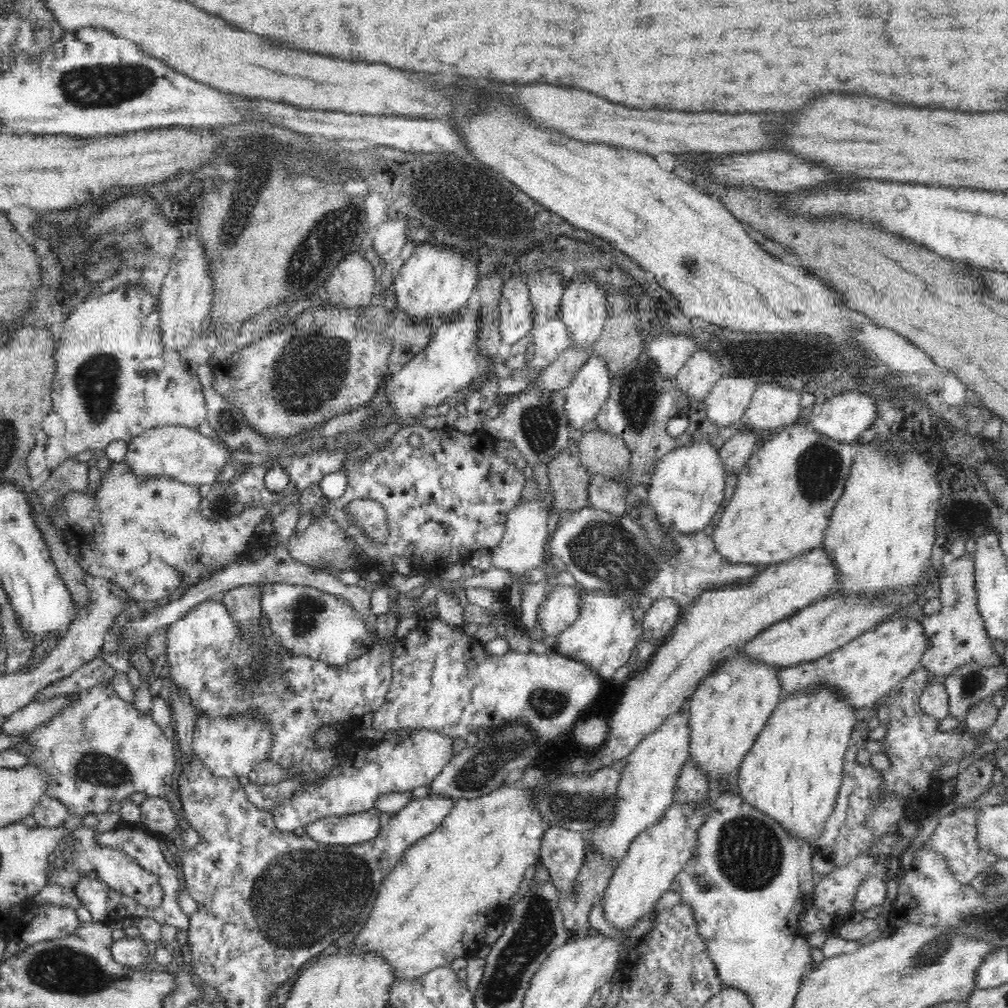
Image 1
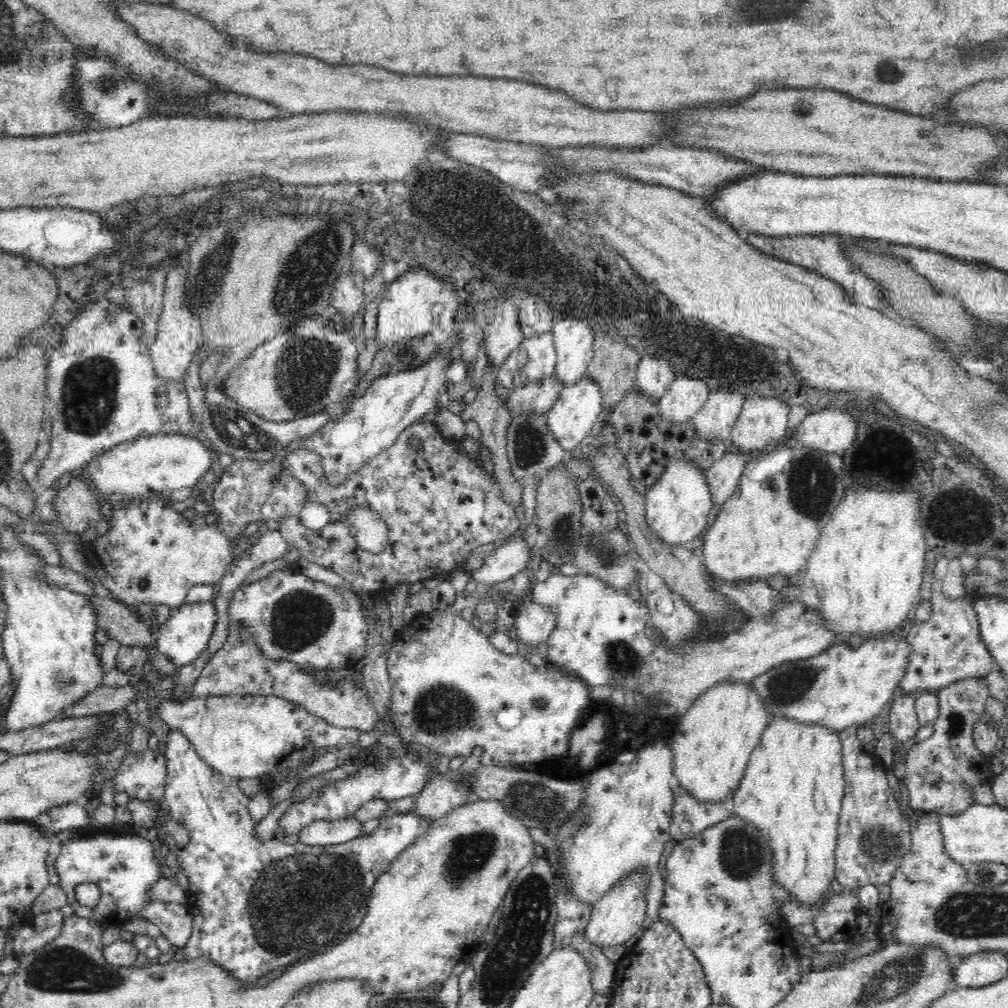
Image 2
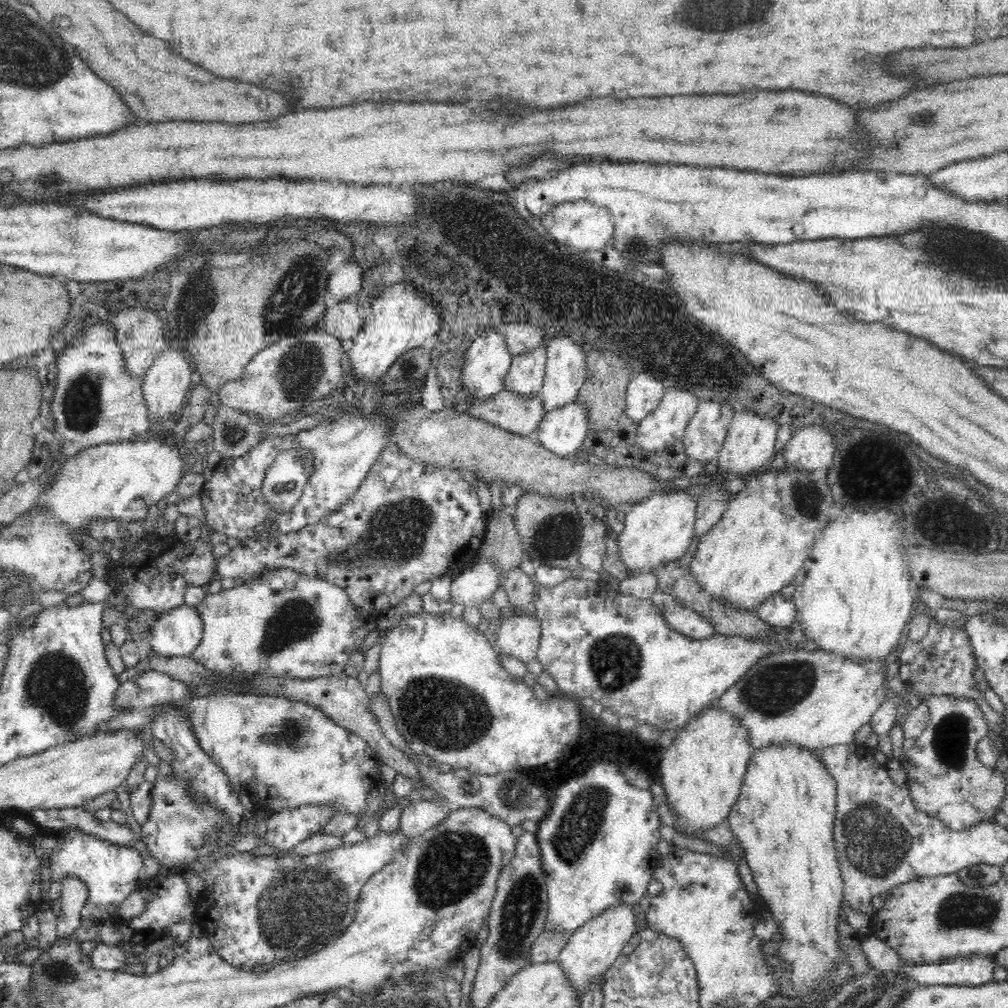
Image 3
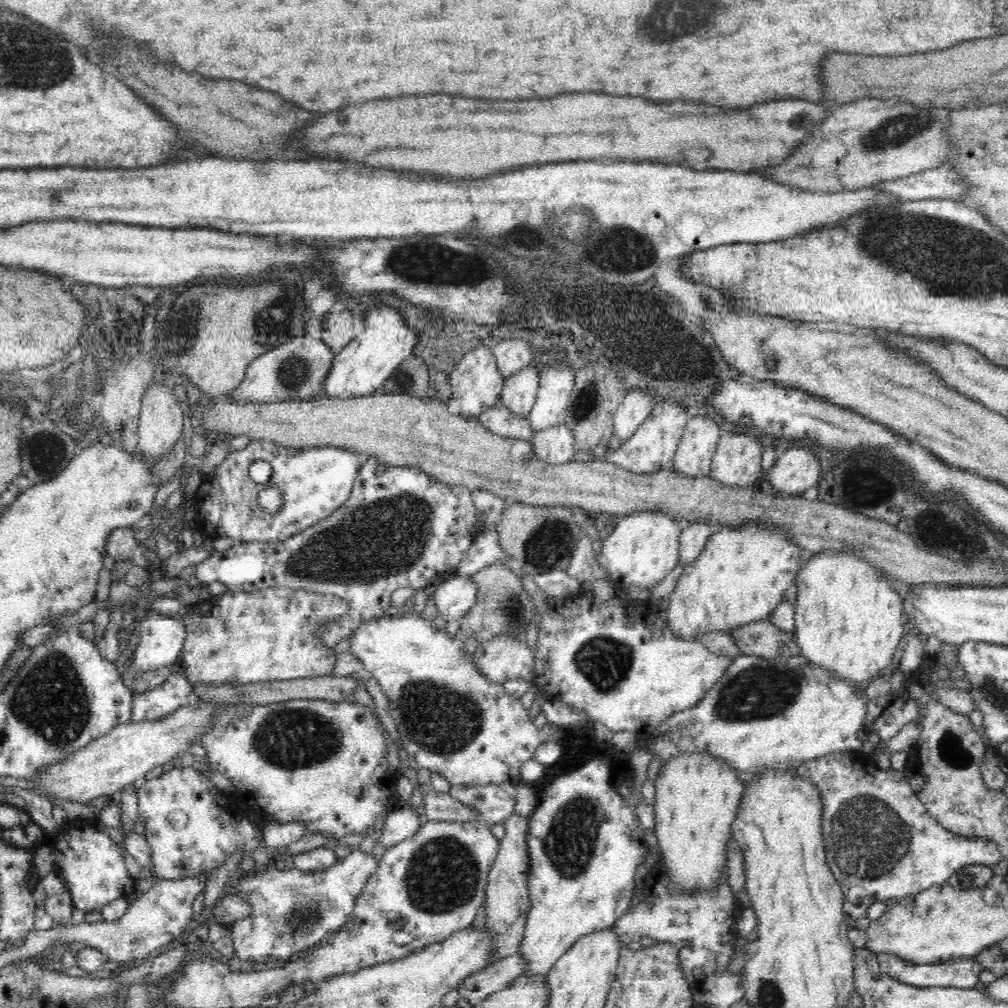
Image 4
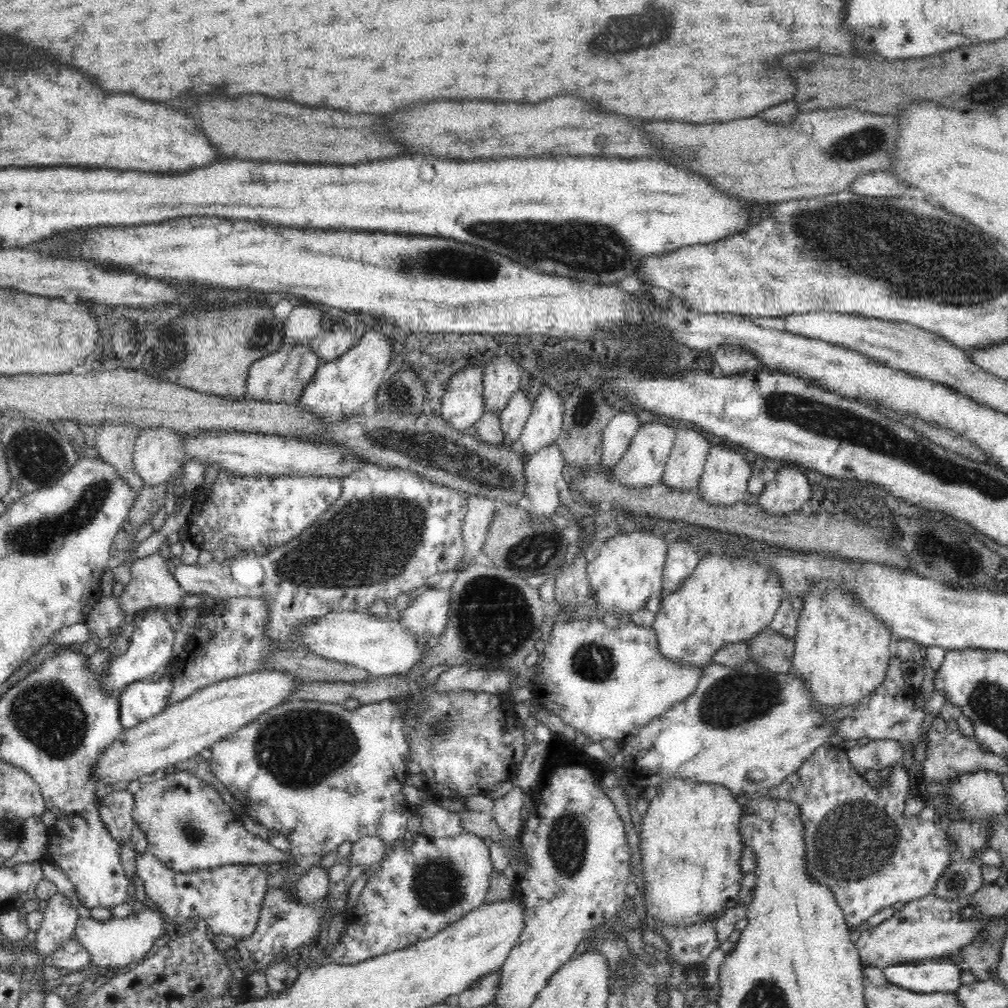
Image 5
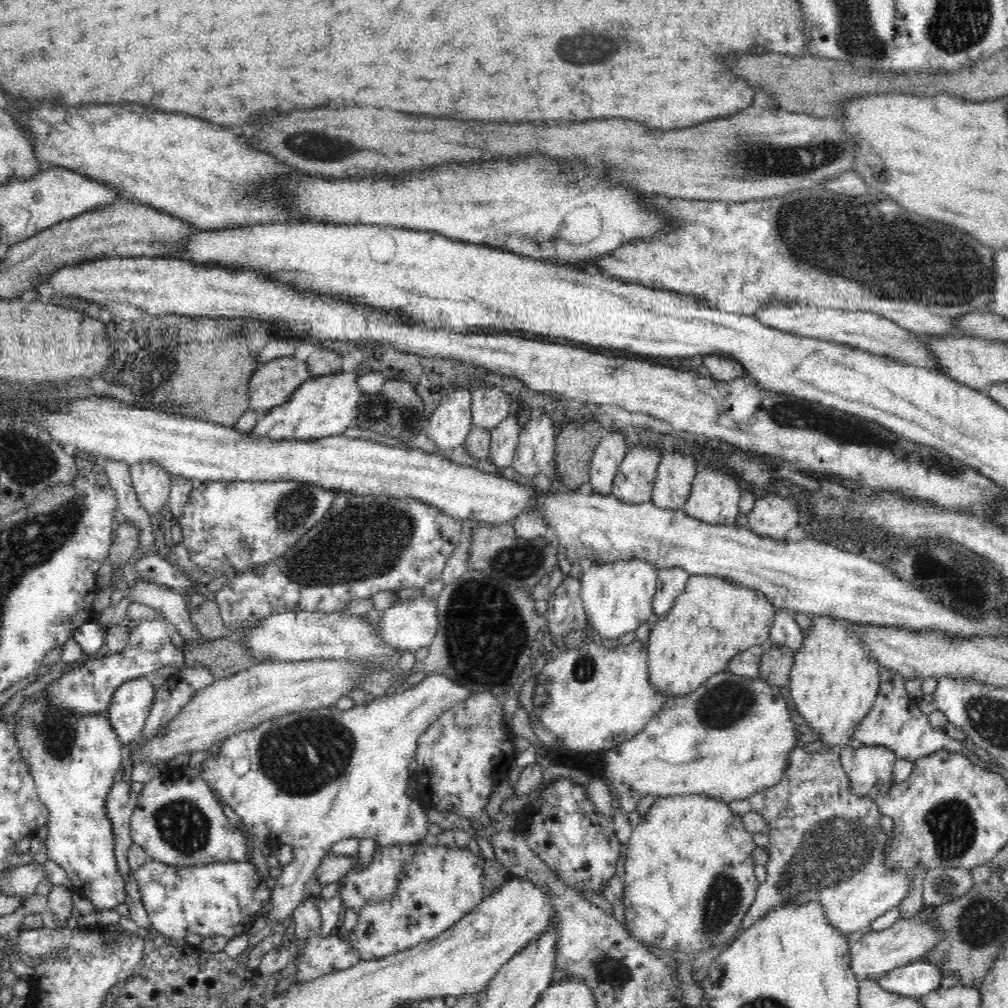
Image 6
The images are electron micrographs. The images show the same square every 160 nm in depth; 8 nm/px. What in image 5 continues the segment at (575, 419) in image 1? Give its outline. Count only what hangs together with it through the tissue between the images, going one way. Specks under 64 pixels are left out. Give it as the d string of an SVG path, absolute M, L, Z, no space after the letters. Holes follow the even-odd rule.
M556 441L536 449L528 457L526 470L527 493L530 503L528 511L534 519L555 516L559 505L556 482L562 478L562 468L567 466L560 443Z

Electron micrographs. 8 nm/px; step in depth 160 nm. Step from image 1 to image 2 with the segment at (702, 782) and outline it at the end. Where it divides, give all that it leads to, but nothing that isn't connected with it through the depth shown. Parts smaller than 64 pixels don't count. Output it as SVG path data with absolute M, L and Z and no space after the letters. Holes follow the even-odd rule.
M676 777L671 781L674 802L671 814L670 836L675 841L692 838L700 831L708 830L716 822L733 814L718 801L704 801L682 787Z

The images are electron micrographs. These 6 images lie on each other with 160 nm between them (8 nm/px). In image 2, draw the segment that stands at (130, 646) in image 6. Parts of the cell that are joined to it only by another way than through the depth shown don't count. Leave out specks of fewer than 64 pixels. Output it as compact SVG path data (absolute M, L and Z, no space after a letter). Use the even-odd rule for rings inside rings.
M213 601L192 604L184 602L176 608L171 608L170 616L156 632L156 649L168 658L176 669L191 665L210 648L210 640L216 630L216 619L216 605Z

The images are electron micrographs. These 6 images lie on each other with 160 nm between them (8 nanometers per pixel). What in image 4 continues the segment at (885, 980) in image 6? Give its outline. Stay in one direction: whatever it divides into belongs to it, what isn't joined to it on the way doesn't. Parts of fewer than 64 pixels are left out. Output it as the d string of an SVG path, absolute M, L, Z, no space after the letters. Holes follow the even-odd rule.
M876 953L879 967L885 972L886 975L890 975L897 981L919 987L956 987L956 988L974 988L980 986L978 980L980 980L980 972L985 968L982 963L976 961L975 956L962 957L959 959L950 959L944 963L938 964L925 964L918 965L910 962L906 962L903 958L900 958L896 954L892 953Z

